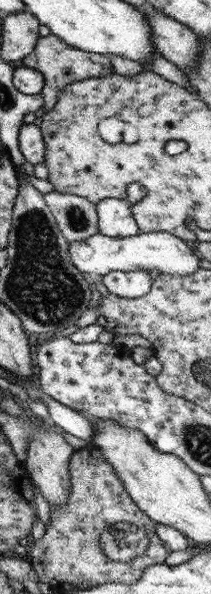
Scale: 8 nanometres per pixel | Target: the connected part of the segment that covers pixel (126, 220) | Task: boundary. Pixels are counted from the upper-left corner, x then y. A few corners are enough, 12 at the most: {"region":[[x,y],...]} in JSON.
{"region":[[125,200],[96,204],[98,233],[139,235],[141,229]]}

